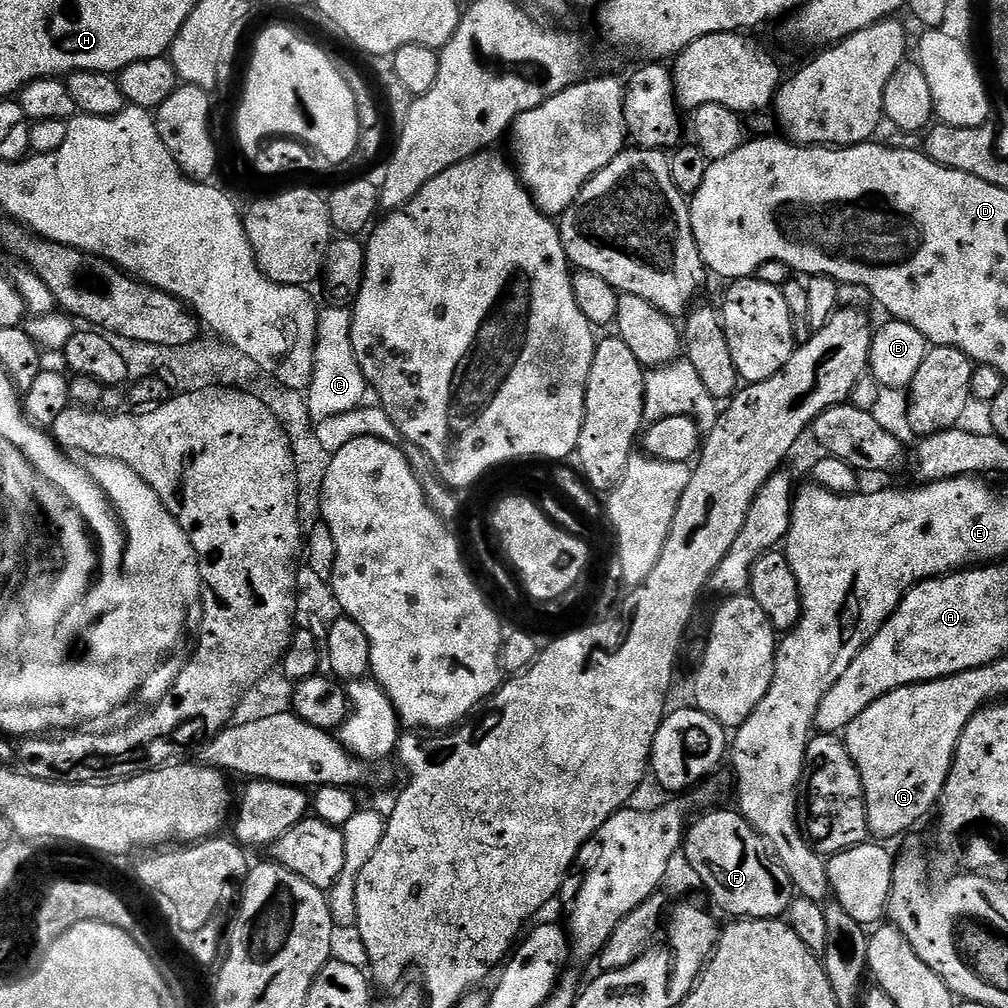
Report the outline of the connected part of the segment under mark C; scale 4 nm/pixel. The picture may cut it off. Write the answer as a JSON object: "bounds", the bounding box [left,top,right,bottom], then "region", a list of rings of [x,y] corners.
{"bounds":[305,307,367,423],"region":[[[323,307],[317,315],[314,370],[305,393],[307,410],[313,423],[354,411],[365,403],[366,394],[367,380],[353,350],[352,311],[349,307]]]}

